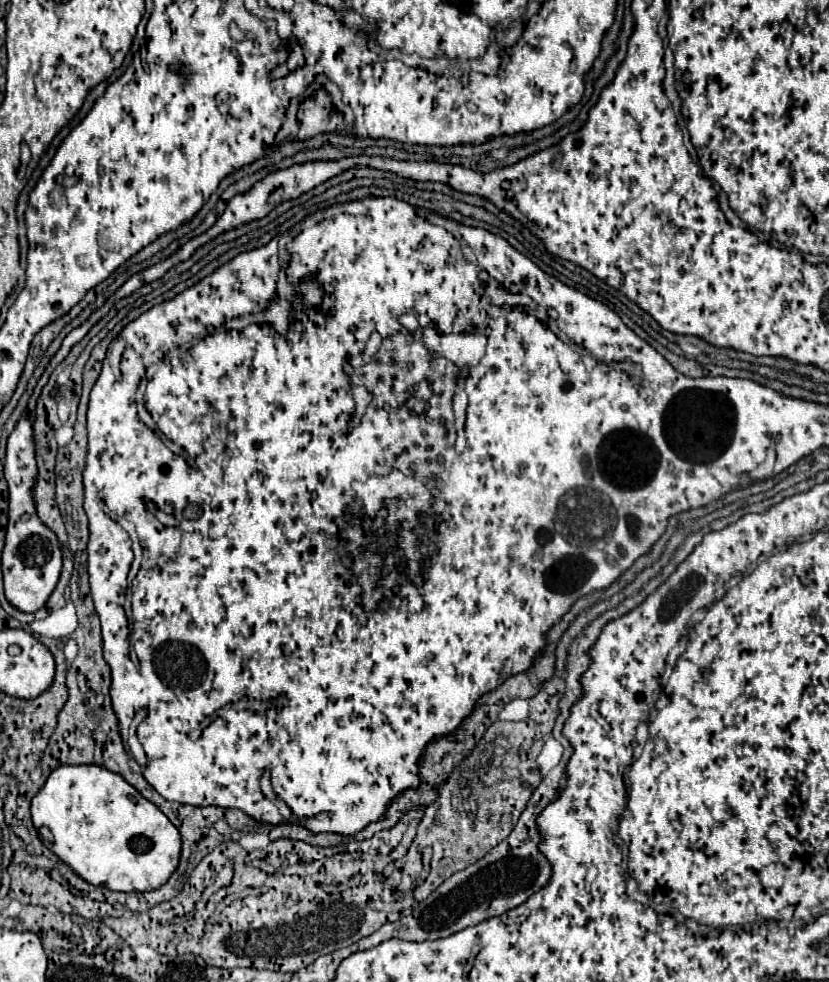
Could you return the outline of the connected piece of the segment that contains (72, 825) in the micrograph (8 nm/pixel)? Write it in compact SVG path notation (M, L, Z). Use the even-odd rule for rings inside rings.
M61 765L47 777L43 789L33 797L30 811L37 829L49 827L53 833L53 843L47 843L47 847L91 885L125 893L153 891L167 883L179 865L179 829L163 815L157 805L147 801L119 773L113 773L101 765Z

